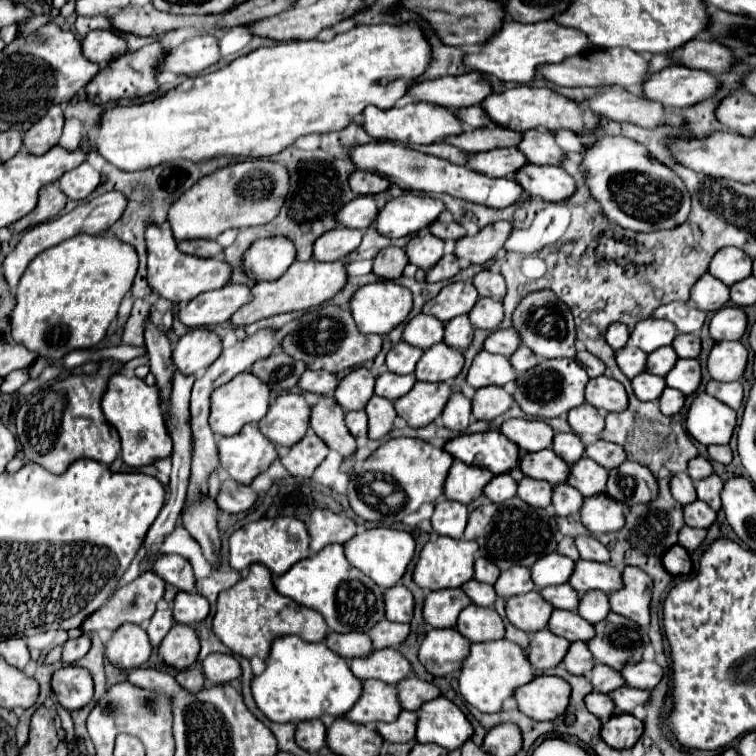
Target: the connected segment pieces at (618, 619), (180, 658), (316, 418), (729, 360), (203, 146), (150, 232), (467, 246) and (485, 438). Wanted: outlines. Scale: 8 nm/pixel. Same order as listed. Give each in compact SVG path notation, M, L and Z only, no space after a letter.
M616 613L608 615L604 623L596 623L594 627L596 639L590 639L588 647L596 663L620 671L626 663L642 661L644 647L650 643L646 629Z
M176 623L160 643L158 653L166 665L178 671L188 669L198 659L198 653L200 653L200 641L196 631L190 625Z
M320 397L320 401L312 407L310 427L342 457L352 457L356 453L356 439L344 425L344 411L332 397Z
M720 341L708 357L708 371L716 381L738 381L748 365L748 347L740 341Z
M358 25L330 41L282 41L272 47L260 47L234 59L214 73L188 77L182 85L164 97L130 107L108 109L94 141L88 143L112 165L124 171L144 171L166 161L188 159L204 161L218 155L230 157L270 157L290 147L298 137L310 133L340 131L352 123L368 105L390 109L408 93L408 87L424 75L430 65L432 47L422 25Z
M146 223L144 237L148 247L148 283L156 293L160 293L160 297L166 297L174 305L184 305L190 299L198 297L200 293L214 291L230 283L232 267L226 261L194 257L178 251L176 239L170 229L160 229L154 223Z
M496 221L492 225L486 225L478 235L468 235L456 241L456 257L482 265L494 259L496 253L504 249L504 243L510 237L512 229L514 227L508 221Z
M500 431L460 435L444 447L456 459L492 471L494 475L510 473L520 465L520 447Z

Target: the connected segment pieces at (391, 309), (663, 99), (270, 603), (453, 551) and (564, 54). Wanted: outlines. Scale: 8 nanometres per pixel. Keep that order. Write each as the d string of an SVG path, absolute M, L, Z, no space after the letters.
M376 281L356 291L350 301L356 325L364 333L386 335L408 319L412 311L410 289L394 281Z
M674 65L654 73L648 83L644 83L644 95L662 103L664 107L682 111L690 105L710 99L720 87L722 83L708 71Z
M252 565L248 577L240 579L240 583L236 583L232 589L220 593L212 629L230 651L246 659L252 659L254 655L266 659L272 641L282 635L298 635L304 641L314 643L324 641L328 635L328 625L324 617L318 611L296 605L290 597L280 595L274 589L272 573L264 565Z
M438 537L436 541L428 541L420 553L418 565L414 569L414 581L422 589L448 589L462 587L466 581L474 577L474 553L478 551L476 541L462 541L452 537Z
M504 21L502 31L498 31L488 43L482 45L484 51L478 55L466 55L464 63L480 73L494 75L502 81L516 81L516 83L530 83L538 77L538 67L548 63L560 63L574 55L584 55L594 49L594 45L588 41L588 37L582 31L576 31L572 27L558 25L556 21L544 21L544 23L532 23L524 25L518 21Z

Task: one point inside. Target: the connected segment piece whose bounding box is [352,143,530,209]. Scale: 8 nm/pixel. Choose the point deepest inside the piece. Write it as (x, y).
(411, 170)

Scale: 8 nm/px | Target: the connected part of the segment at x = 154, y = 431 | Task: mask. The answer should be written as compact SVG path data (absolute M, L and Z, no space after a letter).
M114 375L108 381L108 391L102 397L102 409L110 425L114 425L122 439L122 459L130 467L152 465L154 461L166 459L172 455L172 439L164 425L162 415L162 397L156 385L146 385L138 377Z

